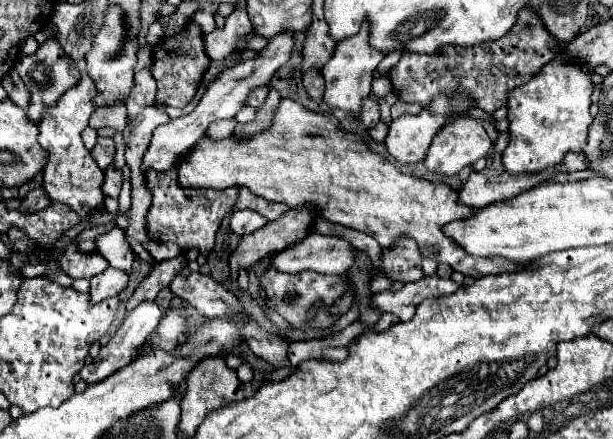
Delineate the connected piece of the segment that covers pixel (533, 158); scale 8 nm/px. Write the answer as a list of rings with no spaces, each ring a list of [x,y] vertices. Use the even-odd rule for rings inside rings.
[[[561,52],[555,62],[541,68],[533,80],[515,88],[509,94],[509,134],[511,142],[503,152],[503,166],[511,174],[543,172],[549,166],[561,164],[569,150],[579,152],[585,146],[587,130],[591,124],[591,72],[585,72],[571,62],[563,60]]]

